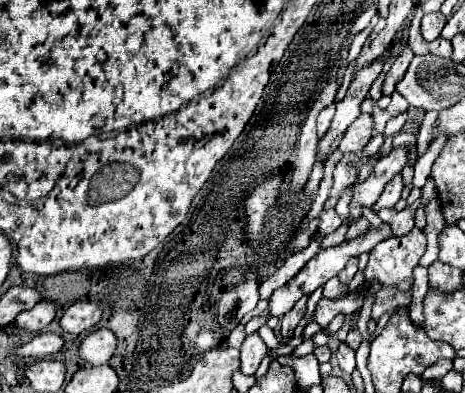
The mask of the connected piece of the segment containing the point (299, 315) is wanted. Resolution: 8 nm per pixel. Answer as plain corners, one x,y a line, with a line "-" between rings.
303,295
303,299
299,299
295,303
295,307
281,317
281,335
283,335
283,343
287,343
293,337
293,329
297,327
297,323
303,319
305,315
305,305
307,305
307,297

